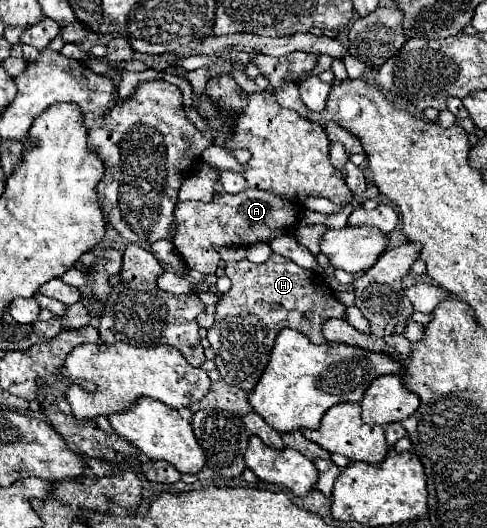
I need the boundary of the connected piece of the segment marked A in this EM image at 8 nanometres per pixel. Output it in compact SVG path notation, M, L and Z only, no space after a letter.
M217 189L213 201L209 203L203 203L203 201L177 203L175 207L177 233L173 237L173 245L189 269L209 275L209 273L215 273L219 265L219 247L225 247L225 245L249 247L257 241L271 243L275 237L283 235L287 229L297 225L301 209L303 207L299 203L269 191L247 189L241 193L229 195Z

